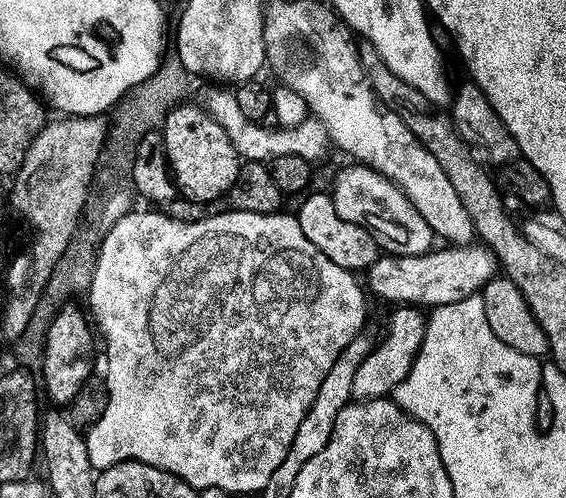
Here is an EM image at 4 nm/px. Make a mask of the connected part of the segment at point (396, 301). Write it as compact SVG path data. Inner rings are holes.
M445 245L442 248L442 251L430 249L424 255L382 254L367 268L368 294L378 295L390 305L420 305L432 309L478 294L498 274L497 256L484 245Z

